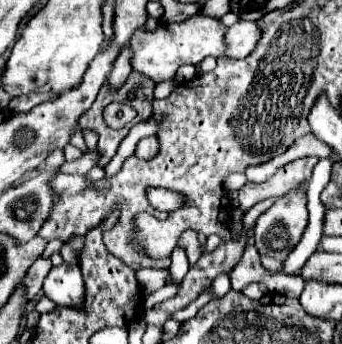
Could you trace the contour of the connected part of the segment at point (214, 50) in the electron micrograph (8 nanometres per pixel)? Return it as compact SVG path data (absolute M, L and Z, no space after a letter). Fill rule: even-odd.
M192 16L184 22L162 24L152 32L136 30L130 38L130 48L134 52L132 70L148 74L154 82L164 82L176 74L176 70L184 64L200 64L206 56L222 56L224 54L224 30L218 18L208 16Z

